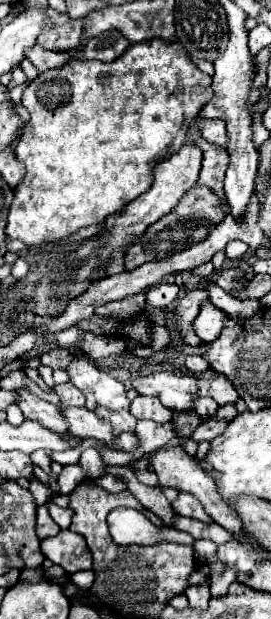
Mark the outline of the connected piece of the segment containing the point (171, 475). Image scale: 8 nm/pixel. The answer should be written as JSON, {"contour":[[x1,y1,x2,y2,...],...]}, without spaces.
{"contour":[[174,446,171,448,158,448,148,456,150,466,154,468,154,472,160,478,160,486,172,486,176,490,182,492,190,492,194,494,204,510,210,514,210,518,214,522,218,522,220,526,224,526,226,530,230,530,232,534,236,534,236,540,240,542,240,530,242,530,242,522,240,518,232,518,232,514,228,514,228,510,224,510,224,506,220,506,220,502,216,502,216,486,212,486,212,478,208,474,204,474,204,470,199,465,198,460,186,453,181,446]]}

